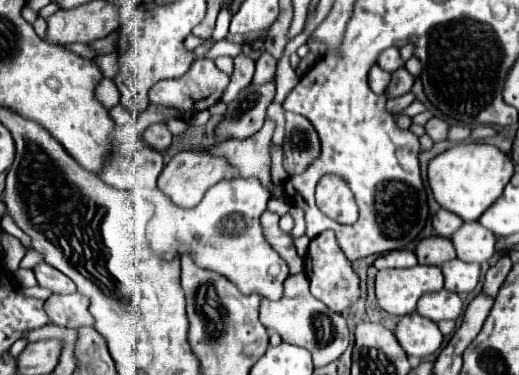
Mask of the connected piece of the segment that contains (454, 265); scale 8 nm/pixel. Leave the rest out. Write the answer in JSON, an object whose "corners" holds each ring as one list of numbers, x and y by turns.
{"corners":[[454,258,446,264,442,264,440,268,444,274,444,288,450,292,466,296,478,284,478,278,480,278,480,266,478,264,468,264,468,262]]}

